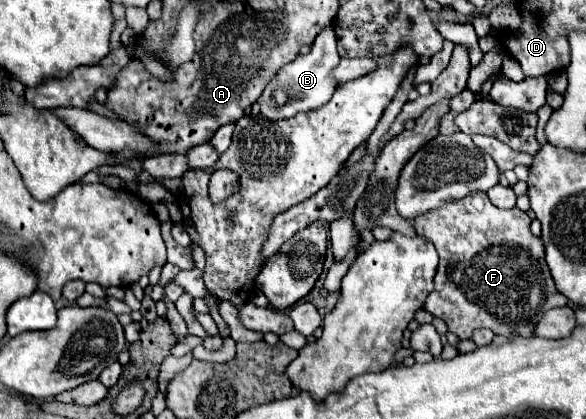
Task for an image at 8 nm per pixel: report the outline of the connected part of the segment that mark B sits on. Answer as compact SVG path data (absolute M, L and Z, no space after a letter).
M327 24L319 36L315 38L311 52L307 56L297 56L295 62L283 66L279 74L267 84L263 94L259 96L259 108L261 114L269 120L285 120L295 116L297 112L309 112L311 108L323 106L327 100L331 100L337 82L329 76L329 70L339 64L341 56L337 54L337 44L335 44L335 30L331 24Z

